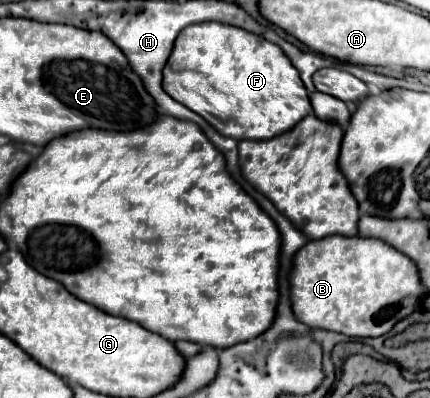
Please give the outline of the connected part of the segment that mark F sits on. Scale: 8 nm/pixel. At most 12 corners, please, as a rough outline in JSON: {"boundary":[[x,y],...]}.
{"boundary":[[218,21],[178,35],[162,89],[236,141],[312,111],[278,45]]}

